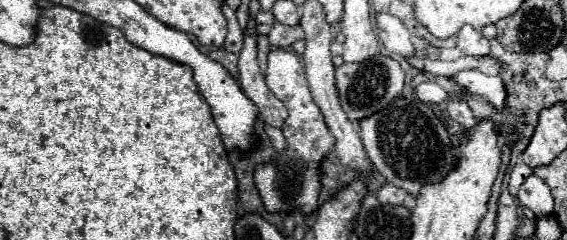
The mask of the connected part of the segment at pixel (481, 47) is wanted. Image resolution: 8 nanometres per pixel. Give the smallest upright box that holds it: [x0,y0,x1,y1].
[457,25,489,55]

